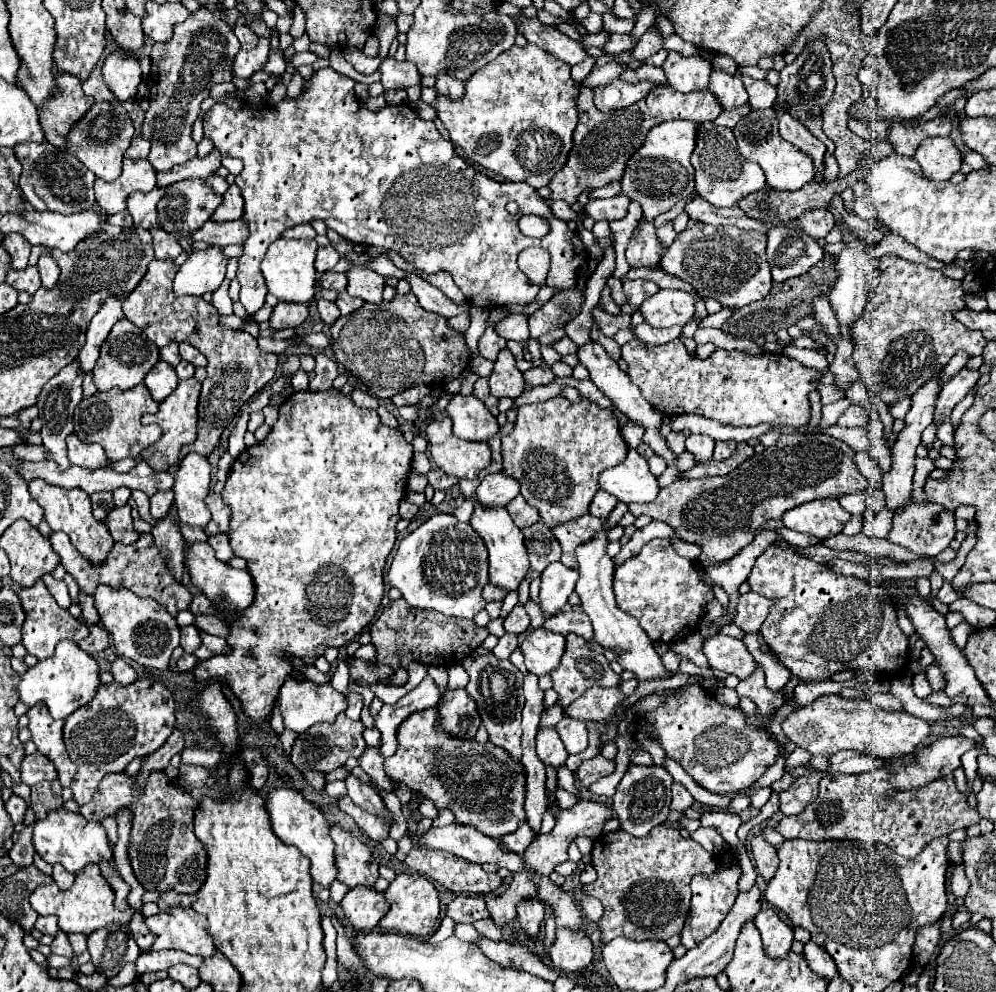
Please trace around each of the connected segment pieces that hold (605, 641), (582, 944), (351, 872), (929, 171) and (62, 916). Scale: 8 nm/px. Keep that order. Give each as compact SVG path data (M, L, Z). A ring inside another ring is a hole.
M618 503L612 513L606 517L604 529L600 533L596 533L596 537L592 537L588 543L580 545L576 549L576 557L578 557L578 583L576 583L576 593L580 595L582 601L582 609L588 613L592 625L594 625L594 633L596 633L596 641L602 643L604 647L612 647L612 649L622 649L618 663L632 671L636 675L636 679L654 679L654 677L670 677L670 673L664 669L664 665L660 663L658 653L652 647L652 641L646 637L646 633L642 633L638 621L634 617L630 617L628 613L620 611L616 607L614 601L614 593L612 593L612 577L614 577L614 561L606 555L606 545L608 545L608 529L616 527L618 521L622 519L622 515L626 513L626 503Z
M556 927L556 939L550 945L548 955L554 969L564 973L580 971L592 961L592 939L586 935L586 931Z
M340 827L330 829L330 837L336 843L336 865L338 865L338 881L348 887L374 887L378 879L378 863L372 851L354 835Z
M950 137L924 139L914 159L920 163L924 175L934 181L948 181L962 165L962 155Z
M90 863L76 875L76 881L68 891L58 889L58 885L54 885L54 883L38 887L30 895L30 905L34 907L34 911L38 915L56 915L58 917L58 927L64 933L90 935L94 929L100 929L102 925L108 925L108 923L114 923L114 921L122 921L120 919L122 913L118 909L114 909L114 898L113 889L110 889L110 885L106 885L106 881L102 881L98 865ZM76 927L82 927L82 929L76 929Z

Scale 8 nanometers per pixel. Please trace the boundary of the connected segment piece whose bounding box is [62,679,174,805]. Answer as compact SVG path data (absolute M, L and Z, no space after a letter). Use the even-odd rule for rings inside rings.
M138 679L130 685L110 683L100 685L96 697L76 709L64 721L64 745L78 771L72 779L70 789L78 805L86 805L92 799L98 783L106 773L120 773L126 765L136 759L160 749L174 727L174 697L160 683L150 679Z

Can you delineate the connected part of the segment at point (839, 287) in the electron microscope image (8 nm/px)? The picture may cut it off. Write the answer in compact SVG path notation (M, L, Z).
M826 205L832 213L834 213L834 221L836 225L840 227L842 231L842 243L844 243L844 249L840 251L838 255L838 281L834 285L834 289L830 291L830 305L834 305L834 313L836 313L836 321L838 321L838 329L840 329L840 337L846 337L850 343L852 343L852 337L850 337L850 325L862 315L864 311L864 305L866 305L866 299L868 299L868 293L870 289L874 289L874 285L878 285L878 277L880 277L880 269L878 269L878 261L870 255L870 245L862 239L858 239L852 229L844 223L842 215L838 211L834 211L830 205Z

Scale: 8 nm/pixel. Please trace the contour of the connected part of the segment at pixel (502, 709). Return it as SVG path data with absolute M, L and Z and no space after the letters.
M492 653L466 657L462 661L462 667L466 669L466 673L470 677L470 681L464 689L470 697L474 697L474 703L480 711L482 727L486 729L488 739L494 745L502 747L514 761L520 761L520 757L522 757L520 721L522 721L522 705L524 705L524 701L522 701L524 675L510 661L500 661Z

